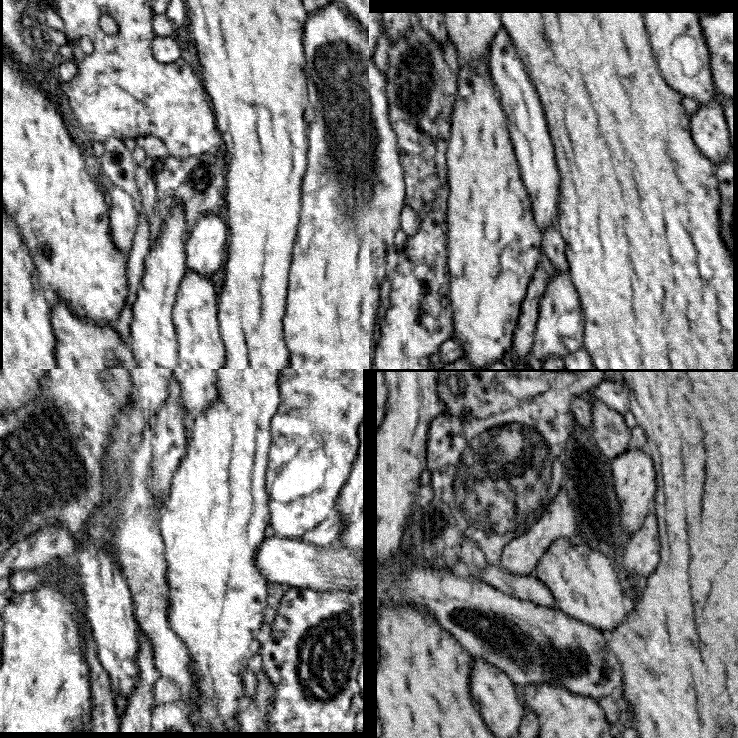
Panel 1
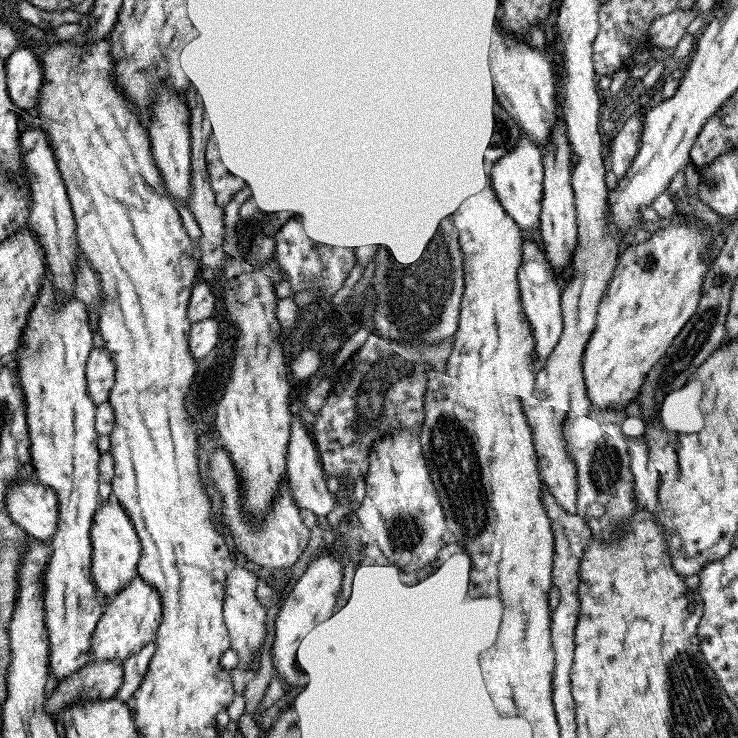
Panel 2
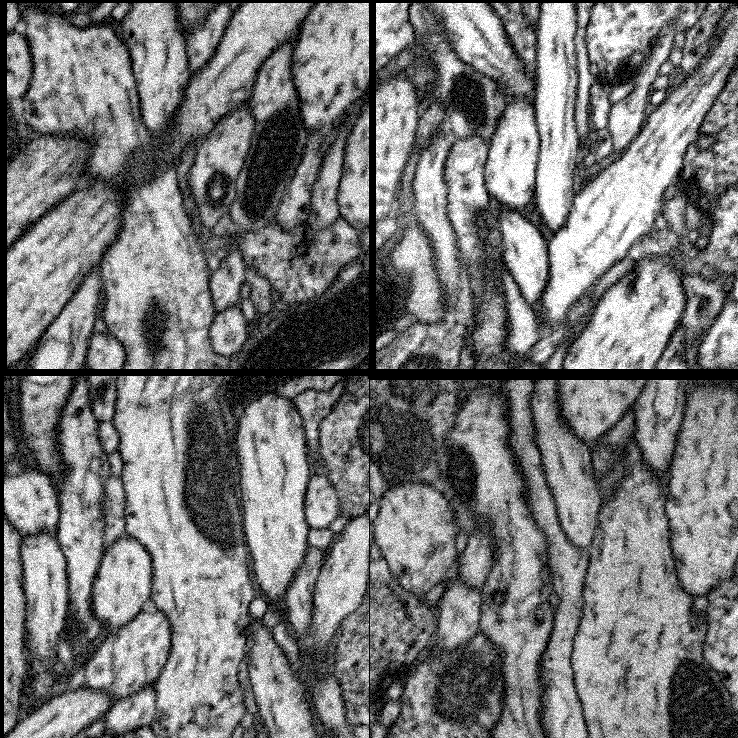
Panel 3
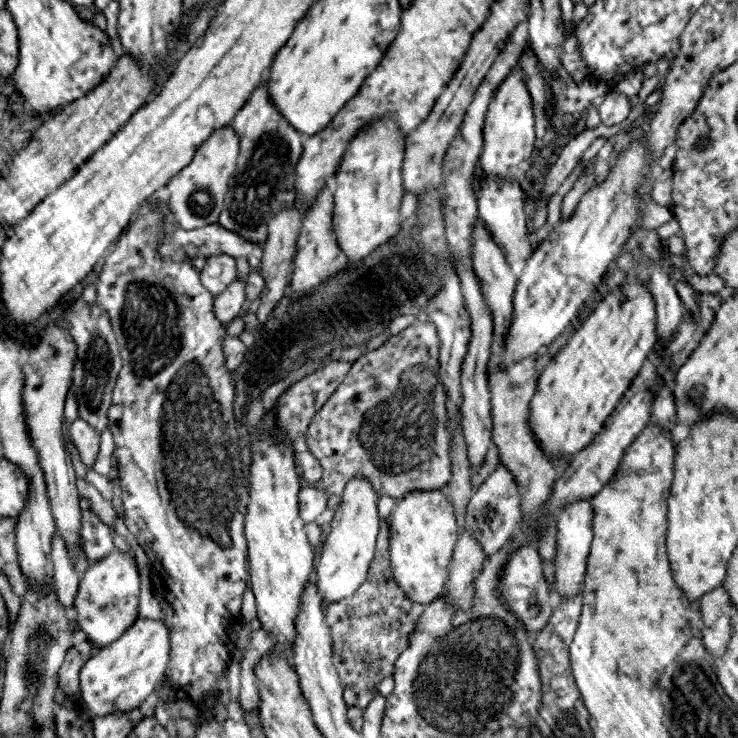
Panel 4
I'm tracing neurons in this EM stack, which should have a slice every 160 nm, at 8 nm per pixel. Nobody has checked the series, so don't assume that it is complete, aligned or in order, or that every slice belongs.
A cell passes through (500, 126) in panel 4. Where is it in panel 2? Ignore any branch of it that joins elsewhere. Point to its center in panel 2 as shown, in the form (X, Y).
(516, 178)

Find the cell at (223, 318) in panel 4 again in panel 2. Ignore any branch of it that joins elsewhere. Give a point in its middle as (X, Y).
(205, 336)

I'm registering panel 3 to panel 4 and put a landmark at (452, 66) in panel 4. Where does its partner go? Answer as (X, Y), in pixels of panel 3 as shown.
(459, 68)

